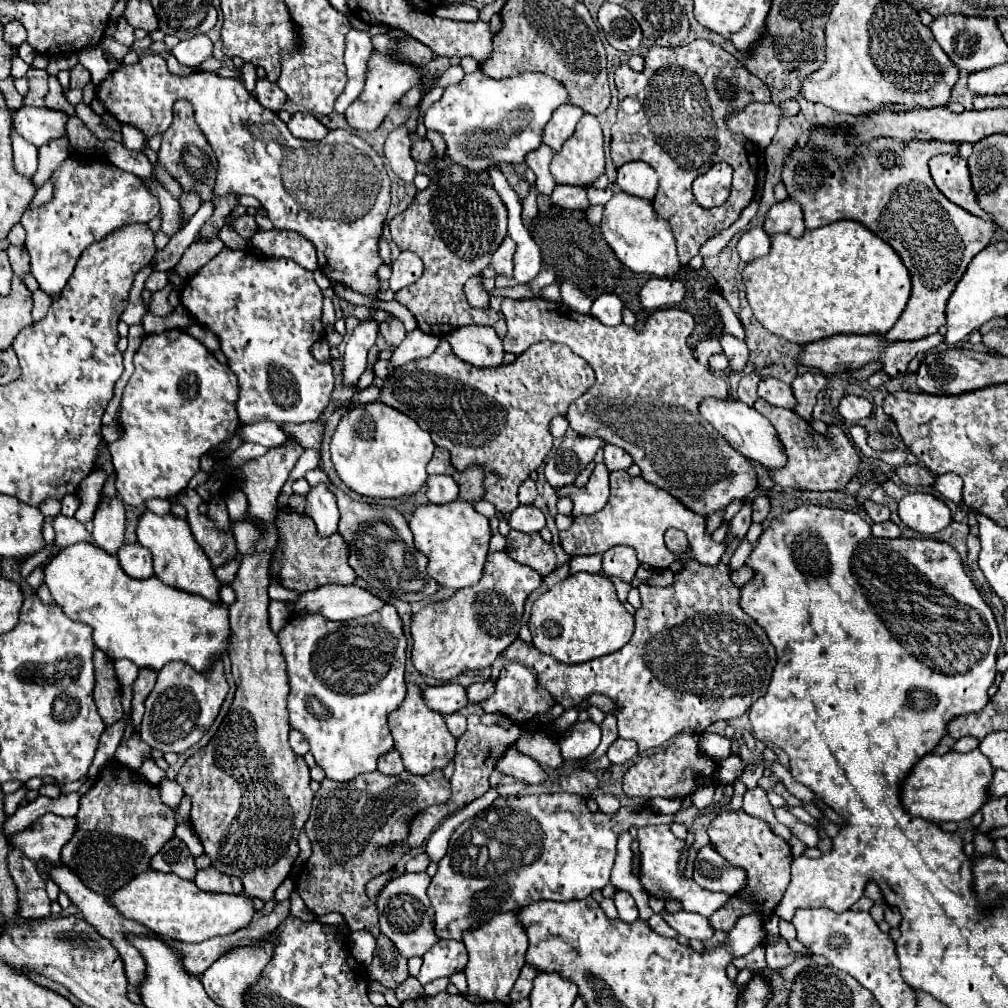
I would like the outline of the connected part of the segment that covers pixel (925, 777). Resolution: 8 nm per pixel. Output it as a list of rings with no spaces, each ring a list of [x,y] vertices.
[[[978,751],[970,753],[946,753],[946,755],[924,755],[904,777],[900,787],[900,801],[908,815],[920,817],[932,823],[944,821],[964,821],[970,819],[982,803],[986,803],[986,787],[992,779],[990,761]]]

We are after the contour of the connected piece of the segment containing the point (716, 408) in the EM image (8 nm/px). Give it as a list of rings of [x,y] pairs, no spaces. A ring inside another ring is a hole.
[[[708,397],[700,403],[700,413],[702,417],[730,443],[734,445],[734,449],[738,453],[742,453],[746,459],[752,459],[752,461],[758,461],[762,467],[766,469],[774,469],[774,467],[780,467],[784,465],[786,457],[784,457],[784,447],[782,447],[782,441],[778,439],[778,433],[776,429],[772,427],[772,423],[760,415],[754,407],[748,407],[746,403],[738,401],[738,399],[714,399],[714,397]]]

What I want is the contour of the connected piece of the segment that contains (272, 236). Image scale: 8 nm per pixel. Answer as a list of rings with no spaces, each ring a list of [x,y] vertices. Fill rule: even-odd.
[[[278,229],[258,231],[254,235],[254,247],[260,249],[268,257],[292,259],[292,261],[296,261],[298,265],[302,265],[304,269],[310,269],[310,271],[318,269],[316,251],[312,249],[312,243],[304,237],[300,237],[298,233],[278,231]]]

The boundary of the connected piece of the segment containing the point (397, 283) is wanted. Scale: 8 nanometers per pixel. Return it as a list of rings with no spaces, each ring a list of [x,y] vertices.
[[[402,251],[400,257],[392,265],[392,277],[390,277],[390,289],[396,293],[410,283],[414,283],[422,275],[422,261],[408,251]]]

